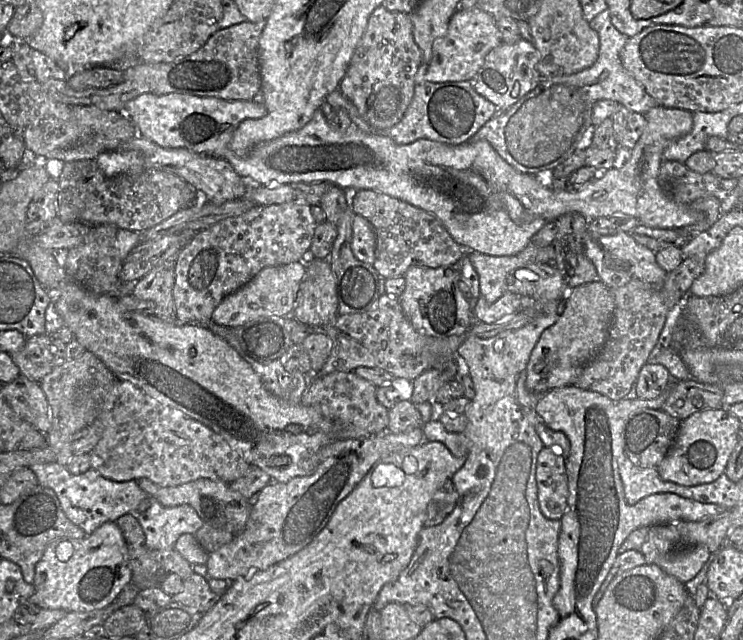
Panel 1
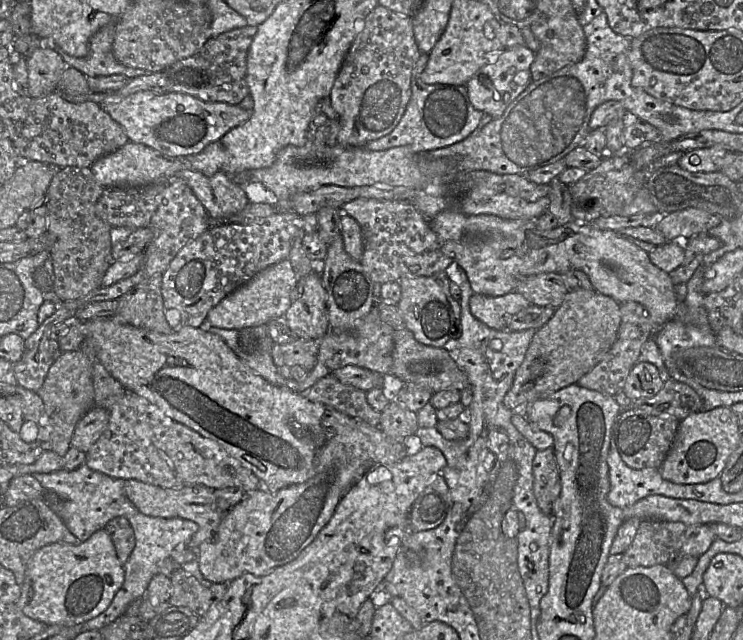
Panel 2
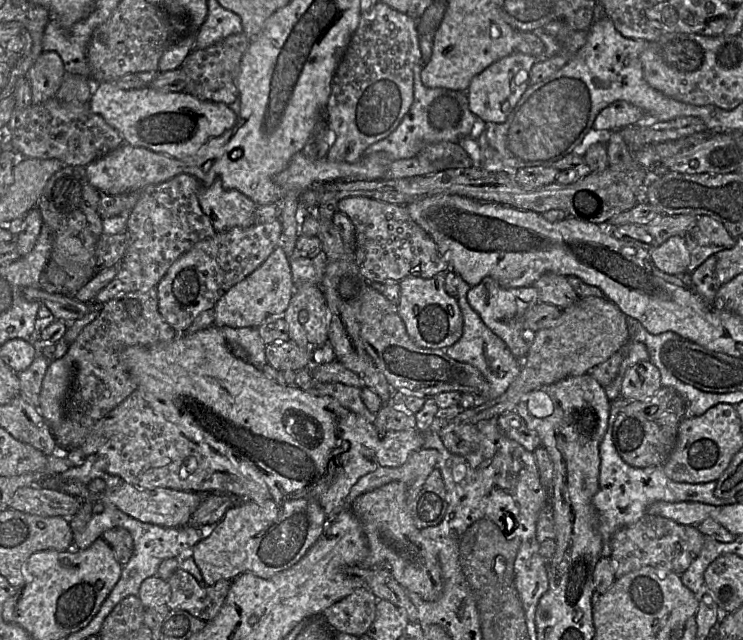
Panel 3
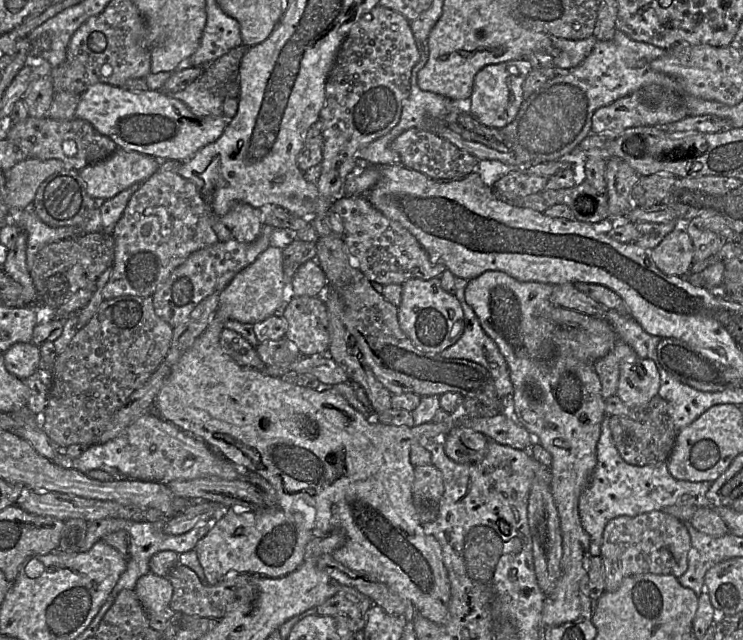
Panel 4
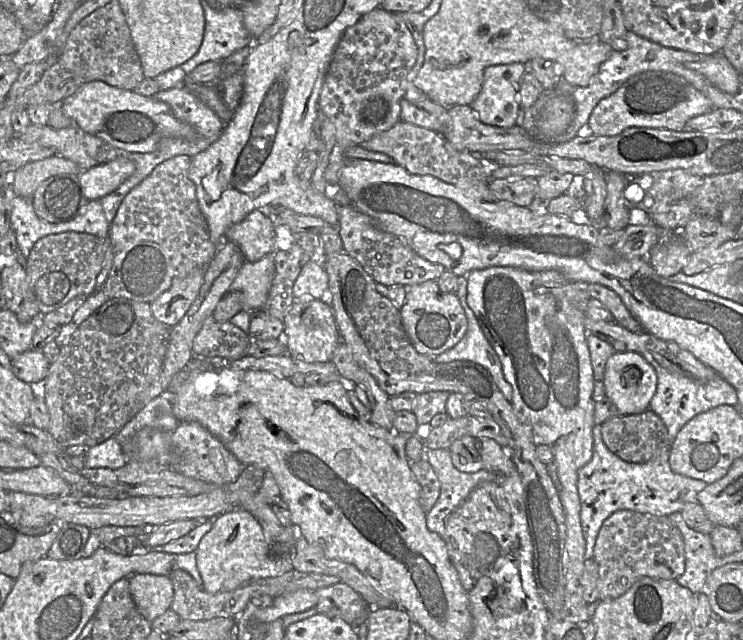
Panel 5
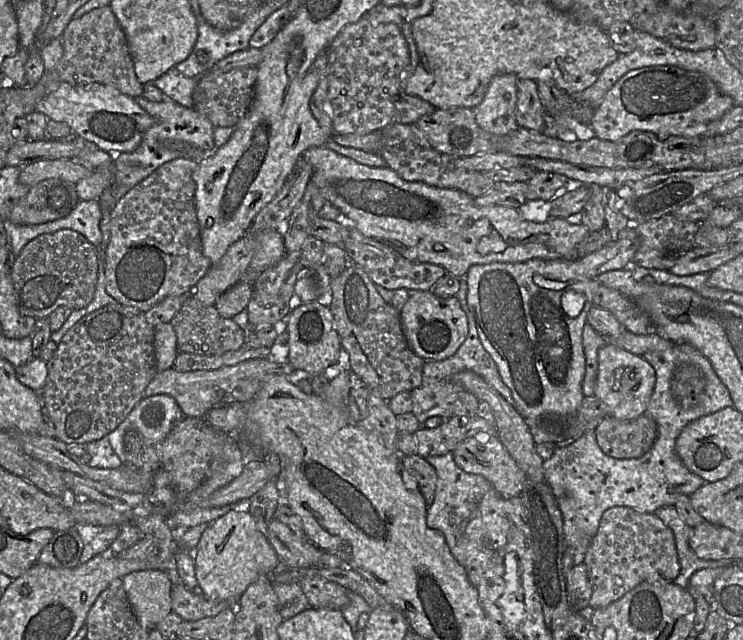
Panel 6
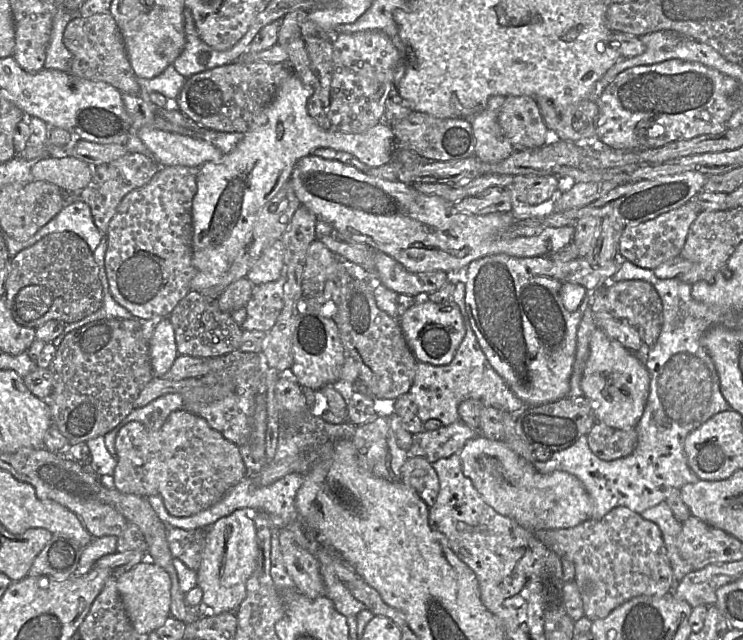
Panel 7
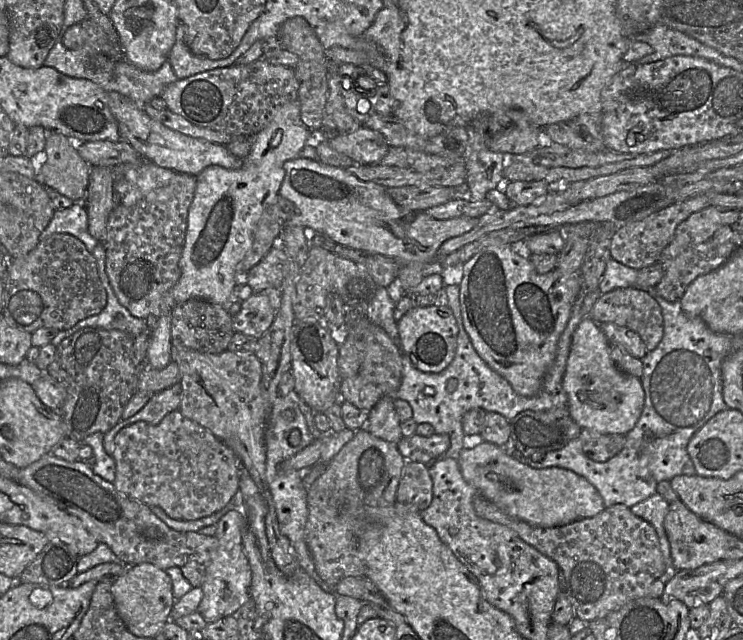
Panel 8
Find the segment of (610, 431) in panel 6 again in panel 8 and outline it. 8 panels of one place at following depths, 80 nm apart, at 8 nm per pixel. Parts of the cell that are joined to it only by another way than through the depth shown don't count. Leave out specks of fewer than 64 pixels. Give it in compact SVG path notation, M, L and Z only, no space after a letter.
M582 429L579 437L585 455L595 462L606 462L624 447L626 435L602 434L591 429Z

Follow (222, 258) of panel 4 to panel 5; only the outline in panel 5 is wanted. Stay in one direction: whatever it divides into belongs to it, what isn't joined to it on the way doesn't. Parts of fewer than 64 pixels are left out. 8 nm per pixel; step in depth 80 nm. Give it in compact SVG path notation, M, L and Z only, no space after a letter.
M195 270L184 278L176 279L167 291L160 294L151 303L151 311L154 318L169 327L176 326L197 298L203 283L204 274L205 270Z

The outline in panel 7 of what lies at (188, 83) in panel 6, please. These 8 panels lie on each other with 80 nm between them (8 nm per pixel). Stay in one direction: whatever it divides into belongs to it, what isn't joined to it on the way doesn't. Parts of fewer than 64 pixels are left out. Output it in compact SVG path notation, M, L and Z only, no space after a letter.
M170 64L161 74L154 78L137 77L140 87L139 95L148 100L151 92L158 92L169 101L175 101L183 88L187 78L179 74L174 66Z

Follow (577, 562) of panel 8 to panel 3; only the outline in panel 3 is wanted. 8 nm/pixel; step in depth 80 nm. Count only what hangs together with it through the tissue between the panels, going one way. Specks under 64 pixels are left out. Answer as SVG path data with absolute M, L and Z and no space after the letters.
M645 515L636 523L618 530L611 540L610 560L616 579L646 566L683 574L699 555L705 536L696 526L679 524L671 519Z

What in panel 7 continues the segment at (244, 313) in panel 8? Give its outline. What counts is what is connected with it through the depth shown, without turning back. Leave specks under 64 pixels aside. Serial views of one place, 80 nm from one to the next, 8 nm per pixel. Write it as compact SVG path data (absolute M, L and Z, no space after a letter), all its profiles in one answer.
M283 274L278 280L253 285L251 298L247 302L246 318L242 330L268 332L277 321L283 309L283 293L286 277Z

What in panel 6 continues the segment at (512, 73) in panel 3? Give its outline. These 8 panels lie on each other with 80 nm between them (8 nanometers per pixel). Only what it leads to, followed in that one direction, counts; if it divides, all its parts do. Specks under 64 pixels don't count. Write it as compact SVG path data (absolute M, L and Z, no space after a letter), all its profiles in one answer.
M498 74L492 78L483 101L473 109L476 123L485 132L505 136L518 128L515 109L517 103L517 81L514 74Z

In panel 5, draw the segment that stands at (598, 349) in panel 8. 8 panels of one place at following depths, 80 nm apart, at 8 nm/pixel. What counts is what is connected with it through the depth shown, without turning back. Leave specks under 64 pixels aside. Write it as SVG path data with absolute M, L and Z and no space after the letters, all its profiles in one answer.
M616 352L606 362L603 383L605 397L616 405L620 415L639 414L650 406L657 388L657 374L654 367L641 354Z

